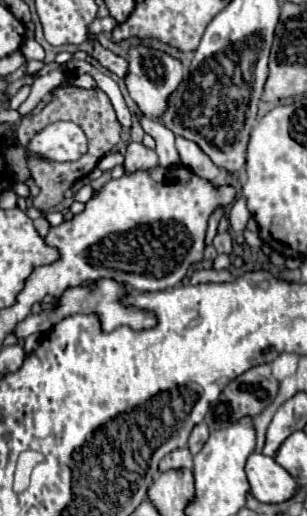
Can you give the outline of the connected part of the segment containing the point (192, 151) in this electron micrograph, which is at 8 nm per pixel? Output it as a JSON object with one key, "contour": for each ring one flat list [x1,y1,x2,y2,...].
{"contour":[[179,136,175,140,175,144,177,144,179,156,181,156,181,162,185,168,189,168,191,172,195,172,197,176,201,176,205,180,215,180,219,176,221,170,209,160,207,154,203,154,203,150,195,142]]}

